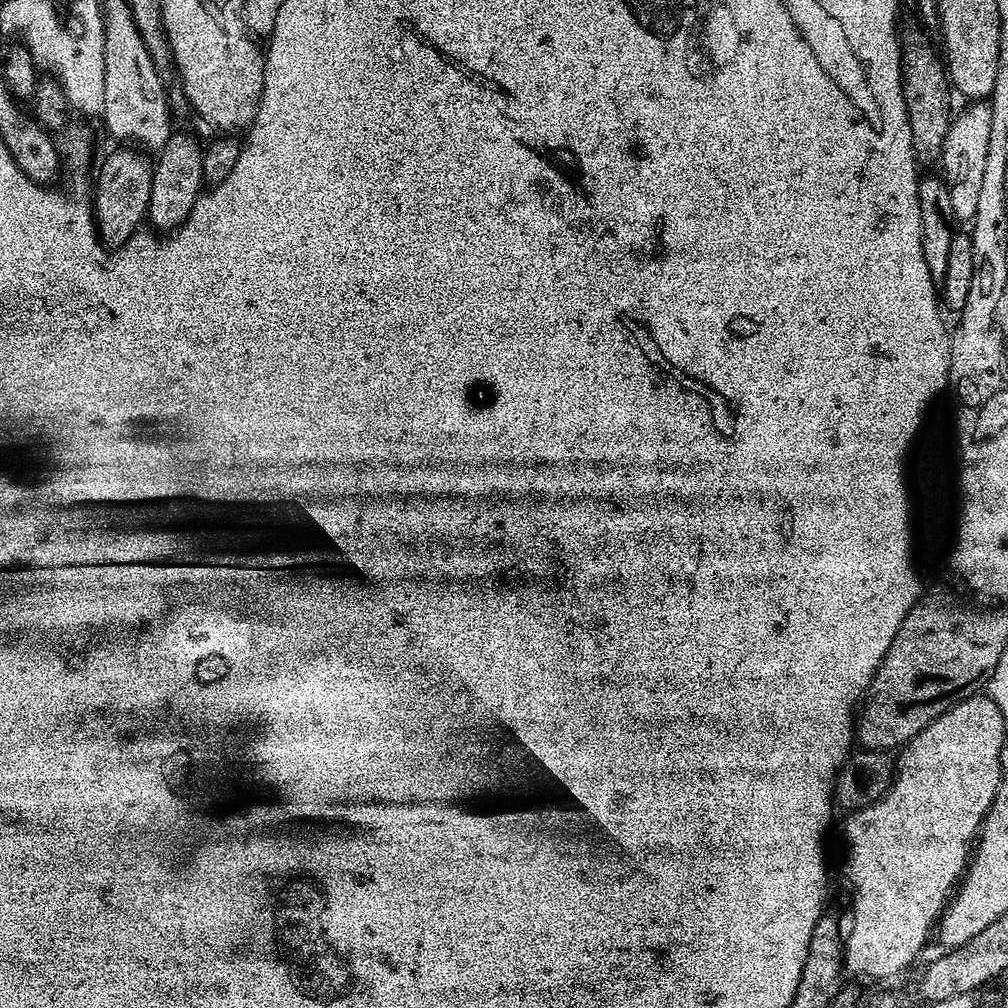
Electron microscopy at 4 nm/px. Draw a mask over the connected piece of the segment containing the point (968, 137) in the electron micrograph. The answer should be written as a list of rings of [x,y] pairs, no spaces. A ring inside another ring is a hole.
[[[972,102],[964,113],[957,115],[952,121],[944,143],[943,179],[946,181],[949,194],[951,215],[960,220],[975,221],[978,210],[978,197],[982,194],[982,178],[986,174],[986,158],[988,143],[992,129],[992,110],[987,103]]]

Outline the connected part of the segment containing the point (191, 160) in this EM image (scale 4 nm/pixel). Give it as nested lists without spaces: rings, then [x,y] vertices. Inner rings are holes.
[[[176,130],[157,156],[160,157],[155,157],[154,160],[150,206],[146,220],[153,229],[168,234],[183,224],[205,187],[204,148],[190,133]]]

